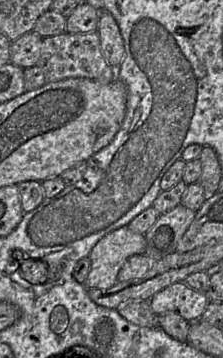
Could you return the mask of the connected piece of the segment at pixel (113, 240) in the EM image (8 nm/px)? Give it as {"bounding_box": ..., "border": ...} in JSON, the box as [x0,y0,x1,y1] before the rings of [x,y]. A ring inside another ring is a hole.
{"bounding_box":[84,226,146,289],"border":[[[128,226],[105,235],[95,244],[88,256],[90,272],[84,286],[87,289],[112,287],[118,282],[118,273],[127,259],[133,255],[145,254],[146,247],[145,236],[133,232]]]}

